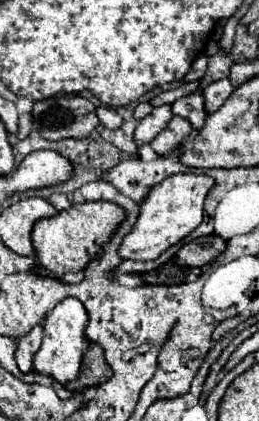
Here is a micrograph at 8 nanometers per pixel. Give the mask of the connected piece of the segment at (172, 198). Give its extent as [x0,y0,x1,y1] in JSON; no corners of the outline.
[120,173,212,261]

